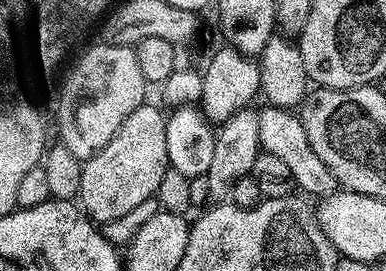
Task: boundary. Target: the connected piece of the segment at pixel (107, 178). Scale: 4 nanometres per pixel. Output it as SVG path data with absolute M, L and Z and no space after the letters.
M150 105L136 108L136 112L120 124L120 132L116 132L96 156L83 161L78 198L86 217L95 224L125 216L142 201L155 197L160 180L164 180L164 172L171 169L165 136L167 115Z

